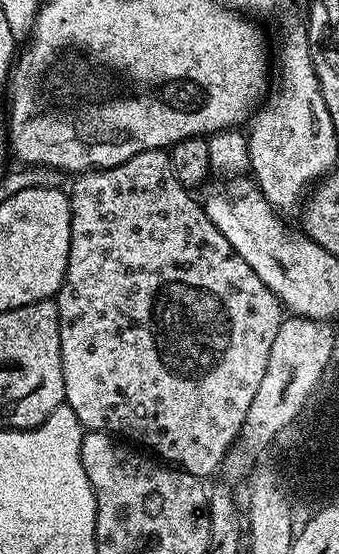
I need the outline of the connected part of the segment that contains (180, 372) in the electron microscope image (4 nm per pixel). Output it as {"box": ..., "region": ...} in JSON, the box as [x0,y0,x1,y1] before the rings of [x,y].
{"box":[54,148,282,478],"region":[[[155,148],[154,150],[146,150],[142,154],[134,154],[126,162],[122,162],[118,166],[114,166],[113,168],[98,168],[90,172],[81,172],[73,180],[76,181],[73,182],[72,188],[70,187],[70,199],[72,202],[70,254],[68,255],[68,265],[66,266],[64,281],[60,287],[60,291],[57,292],[54,297],[56,305],[58,306],[58,318],[60,319],[60,349],[62,350],[64,403],[70,406],[70,410],[74,410],[78,422],[87,431],[106,432],[117,438],[127,438],[129,441],[137,440],[137,442],[132,442],[135,442],[137,445],[145,444],[145,446],[140,446],[147,449],[149,453],[155,454],[161,461],[167,462],[172,466],[179,466],[192,476],[208,478],[208,475],[210,475],[212,471],[215,473],[217,469],[221,467],[228,448],[231,447],[246,418],[247,410],[250,409],[250,402],[253,401],[254,394],[258,392],[258,386],[261,385],[262,376],[266,374],[270,350],[274,343],[274,338],[277,337],[282,321],[282,305],[280,300],[266,287],[262,282],[262,278],[258,278],[258,274],[254,274],[254,270],[250,270],[250,266],[246,266],[246,262],[234,250],[234,246],[230,246],[230,242],[226,242],[226,238],[222,238],[222,230],[218,230],[218,226],[214,226],[214,222],[210,222],[210,218],[204,212],[203,203],[201,203],[199,199],[195,200],[195,198],[192,197],[195,195],[193,195],[189,189],[184,188],[182,182],[178,182],[178,178],[174,178],[174,170],[170,170],[170,158],[165,149]]]}

